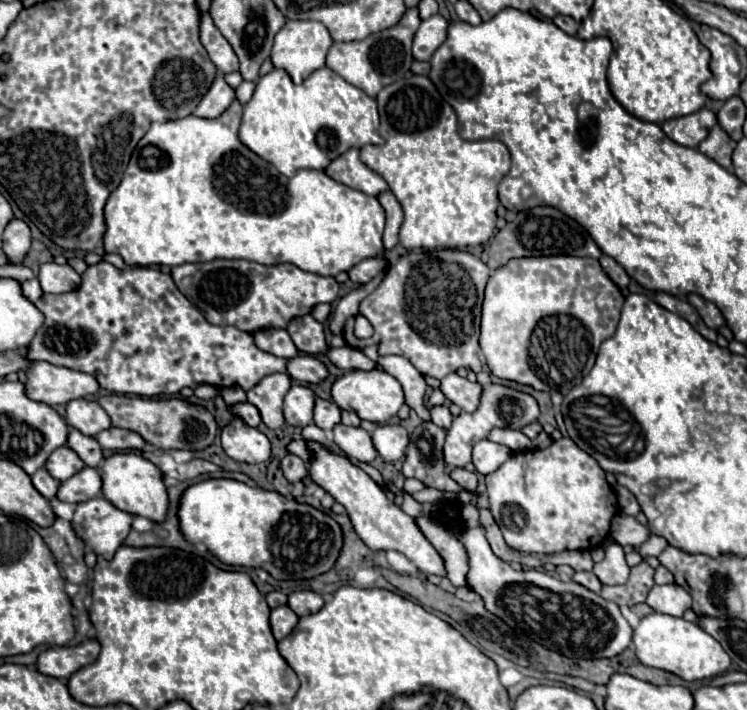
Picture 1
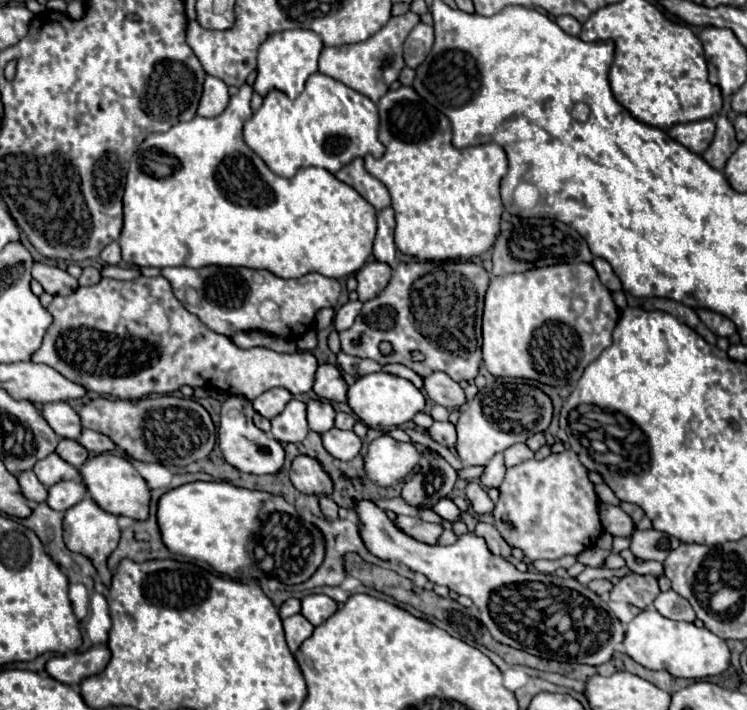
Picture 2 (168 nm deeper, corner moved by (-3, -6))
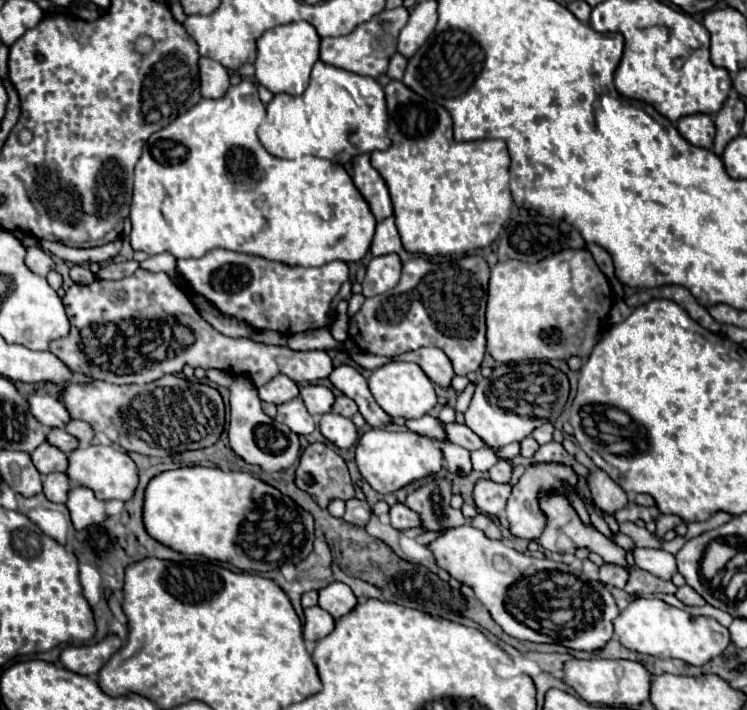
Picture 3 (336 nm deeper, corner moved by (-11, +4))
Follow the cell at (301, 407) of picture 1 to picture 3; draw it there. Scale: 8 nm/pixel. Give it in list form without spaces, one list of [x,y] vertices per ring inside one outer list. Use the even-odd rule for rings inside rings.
[[[301,396],[293,398],[291,402],[277,406],[277,418],[275,420],[287,424],[295,434],[309,436],[315,430],[315,418],[307,412]]]

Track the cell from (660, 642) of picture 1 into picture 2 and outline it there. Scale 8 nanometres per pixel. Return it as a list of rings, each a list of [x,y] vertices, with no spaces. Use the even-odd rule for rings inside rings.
[[[653,608],[639,612],[625,626],[623,650],[637,664],[649,670],[667,670],[677,678],[717,676],[729,666],[729,648],[725,640],[721,640],[707,628],[697,628],[695,624],[689,624],[689,622],[669,620]]]

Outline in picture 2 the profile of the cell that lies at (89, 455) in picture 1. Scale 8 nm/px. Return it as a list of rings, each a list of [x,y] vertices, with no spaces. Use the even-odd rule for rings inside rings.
[[[67,438],[59,440],[55,454],[59,454],[65,462],[69,462],[75,468],[81,468],[81,464],[89,458],[89,452],[81,444],[77,444],[75,440],[67,440]]]

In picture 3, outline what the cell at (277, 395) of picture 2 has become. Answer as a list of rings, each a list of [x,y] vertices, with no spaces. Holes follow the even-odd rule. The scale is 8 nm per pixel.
[[[283,374],[275,376],[271,382],[267,382],[265,386],[259,388],[259,398],[263,402],[271,402],[271,404],[277,404],[277,406],[293,400],[295,396],[299,396],[299,386]]]

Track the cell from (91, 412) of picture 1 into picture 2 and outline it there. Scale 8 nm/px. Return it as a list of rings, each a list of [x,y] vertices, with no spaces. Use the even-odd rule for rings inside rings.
[[[51,402],[41,410],[43,420],[53,428],[53,432],[61,438],[77,438],[81,434],[79,414],[67,402]]]

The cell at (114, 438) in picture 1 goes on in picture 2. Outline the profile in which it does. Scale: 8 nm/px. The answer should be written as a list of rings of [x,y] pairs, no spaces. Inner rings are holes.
[[[83,430],[81,436],[77,438],[77,442],[89,450],[89,454],[105,454],[105,452],[113,452],[115,450],[115,444],[99,434],[99,432],[93,432],[93,430]]]

